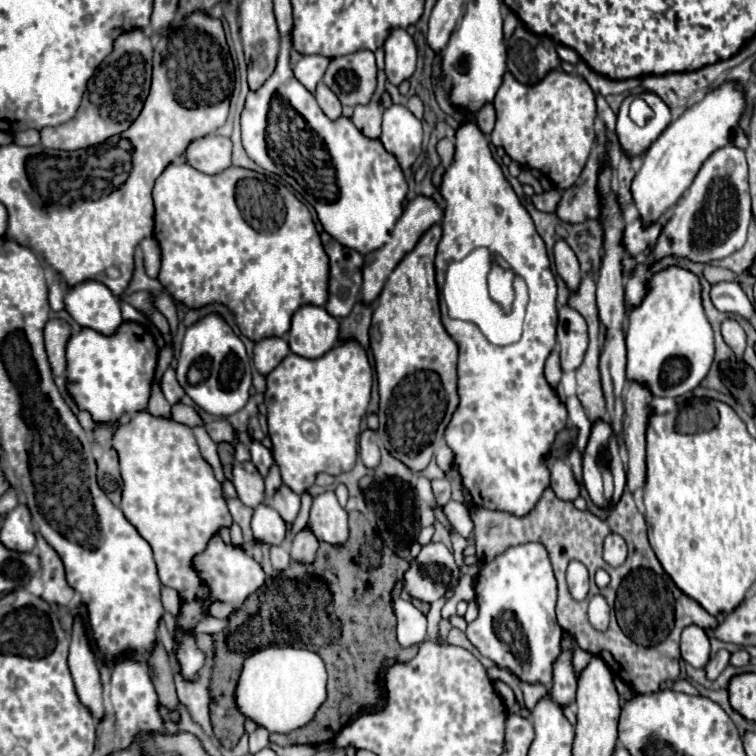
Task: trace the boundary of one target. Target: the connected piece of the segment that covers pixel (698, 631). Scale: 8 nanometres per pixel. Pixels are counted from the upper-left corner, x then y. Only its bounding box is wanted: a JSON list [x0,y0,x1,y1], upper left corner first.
[680,626,710,668]

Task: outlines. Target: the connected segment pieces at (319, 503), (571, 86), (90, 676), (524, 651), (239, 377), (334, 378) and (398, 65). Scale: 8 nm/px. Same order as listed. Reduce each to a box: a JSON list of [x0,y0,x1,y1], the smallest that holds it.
[[308,492,348,544],[492,70,596,190],[68,618,104,718],[466,544,564,684],[176,312,252,418],[264,338,372,494],[384,30,416,86]]

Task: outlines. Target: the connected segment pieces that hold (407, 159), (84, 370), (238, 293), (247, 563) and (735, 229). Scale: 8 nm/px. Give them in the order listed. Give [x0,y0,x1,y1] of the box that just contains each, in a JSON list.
[[380,104,422,170],[66,322,158,422],[154,160,328,340],[194,536,264,600],[626,144,752,308]]

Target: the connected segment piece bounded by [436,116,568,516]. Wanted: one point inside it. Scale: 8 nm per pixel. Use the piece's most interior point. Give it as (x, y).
(501, 433)

